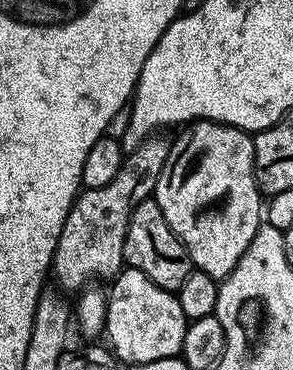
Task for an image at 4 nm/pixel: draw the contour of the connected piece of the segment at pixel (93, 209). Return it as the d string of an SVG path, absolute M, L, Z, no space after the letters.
M164 136L145 138L140 142L141 146L137 150L129 149L122 168L118 168L118 176L114 180L110 180L110 184L93 190L85 189L77 197L76 203L73 204L66 216L66 224L62 224L62 236L58 236L58 244L52 257L51 273L54 278L56 274L57 283L55 282L55 285L61 291L68 292L67 290L73 290L73 292L79 292L89 284L100 280L96 278L108 280L120 273L125 265L126 228L130 224L132 210L145 198L151 198L155 195L158 176L166 164L168 153L172 151L172 142L169 139L166 140L160 137Z

